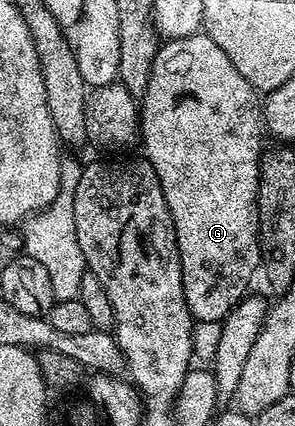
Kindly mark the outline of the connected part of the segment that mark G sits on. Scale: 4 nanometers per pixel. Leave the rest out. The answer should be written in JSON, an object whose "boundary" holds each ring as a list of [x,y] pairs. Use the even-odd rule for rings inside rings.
{"boundary":[[[197,33],[184,38],[172,38],[164,41],[155,54],[151,62],[151,75],[147,91],[141,96],[141,147],[147,162],[153,164],[153,172],[157,172],[157,180],[161,184],[161,192],[165,196],[165,204],[169,204],[169,212],[173,220],[175,229],[175,239],[179,249],[179,259],[181,260],[181,272],[183,273],[183,291],[187,307],[192,319],[199,322],[222,323],[227,314],[237,303],[243,301],[248,293],[247,285],[251,282],[255,270],[260,269],[259,260],[259,209],[257,208],[257,192],[259,191],[259,156],[261,147],[264,145],[263,134],[265,135],[264,107],[261,105],[260,95],[233,68],[233,63],[229,61],[229,56],[213,44],[213,40],[205,33]]]}

